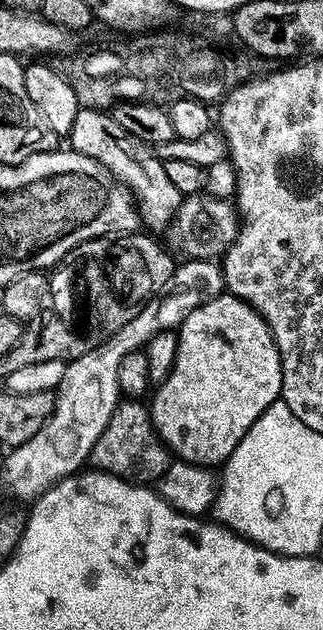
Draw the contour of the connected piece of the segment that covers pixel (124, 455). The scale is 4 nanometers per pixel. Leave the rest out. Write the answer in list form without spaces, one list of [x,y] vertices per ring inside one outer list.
[[[125,400],[120,403],[91,454],[90,461],[95,467],[114,473],[130,473],[139,466],[151,472],[149,474],[155,478],[162,477],[170,468],[173,463],[172,456],[169,456],[170,449],[160,438],[150,409],[146,409],[141,403],[143,402],[139,400]]]

